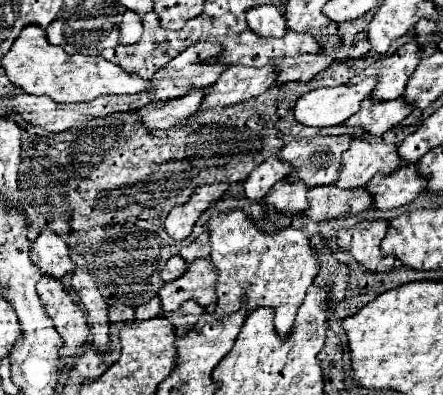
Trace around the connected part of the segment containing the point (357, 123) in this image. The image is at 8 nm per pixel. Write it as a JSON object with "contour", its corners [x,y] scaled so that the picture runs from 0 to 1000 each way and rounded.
{"contour":[[[907,246],[871,261],[844,261],[835,251],[817,256],[817,271],[808,286],[799,286],[790,301],[781,301],[777,322],[813,322],[835,342],[862,342],[889,316],[898,316],[912,296],[926,291],[935,271],[921,266]]]}

